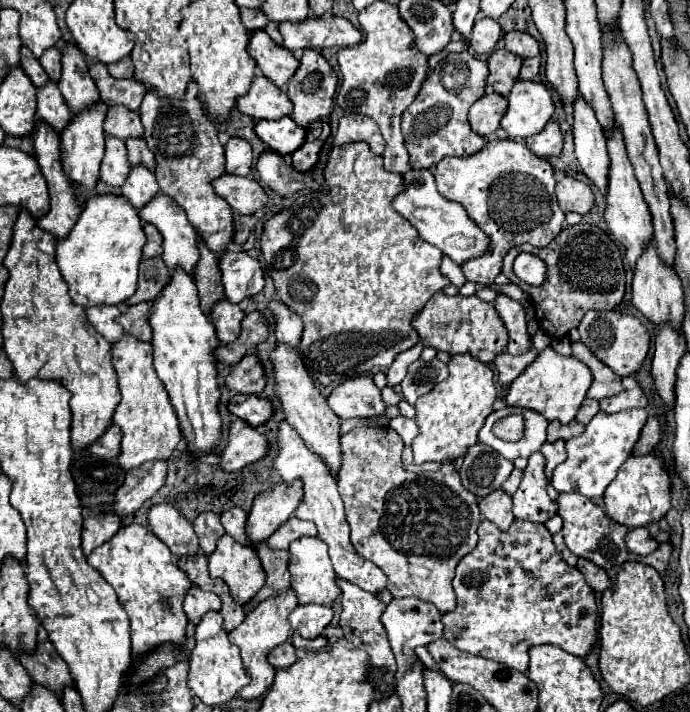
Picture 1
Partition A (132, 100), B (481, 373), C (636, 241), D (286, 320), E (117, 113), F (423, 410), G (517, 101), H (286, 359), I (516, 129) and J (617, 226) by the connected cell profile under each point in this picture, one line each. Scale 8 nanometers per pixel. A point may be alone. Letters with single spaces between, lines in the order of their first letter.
A
B F
C J
D
E
G I
H

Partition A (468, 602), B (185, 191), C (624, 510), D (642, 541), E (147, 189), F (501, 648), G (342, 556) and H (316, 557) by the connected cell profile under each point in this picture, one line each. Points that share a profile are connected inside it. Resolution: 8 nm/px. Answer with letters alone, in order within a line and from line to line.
A F
B
C
D
E
G
H

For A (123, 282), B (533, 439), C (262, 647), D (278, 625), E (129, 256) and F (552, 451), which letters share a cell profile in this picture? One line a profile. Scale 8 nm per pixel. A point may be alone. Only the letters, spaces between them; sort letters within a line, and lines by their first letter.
A E
B
C D
F

